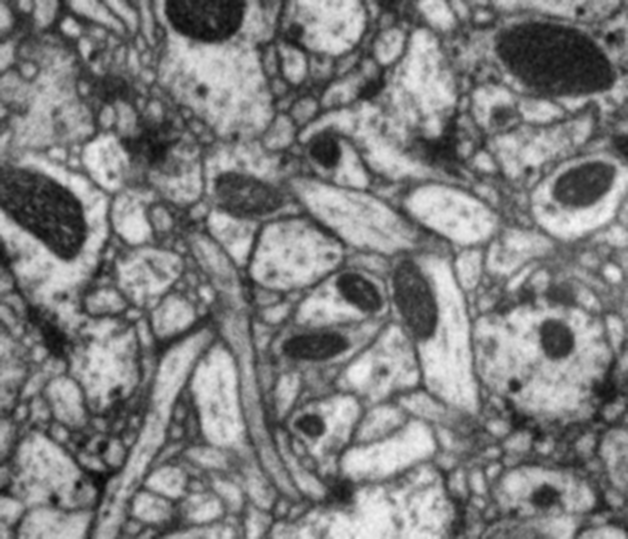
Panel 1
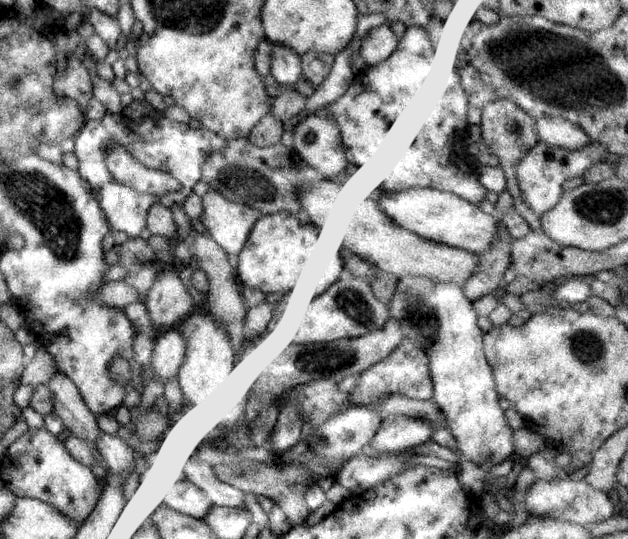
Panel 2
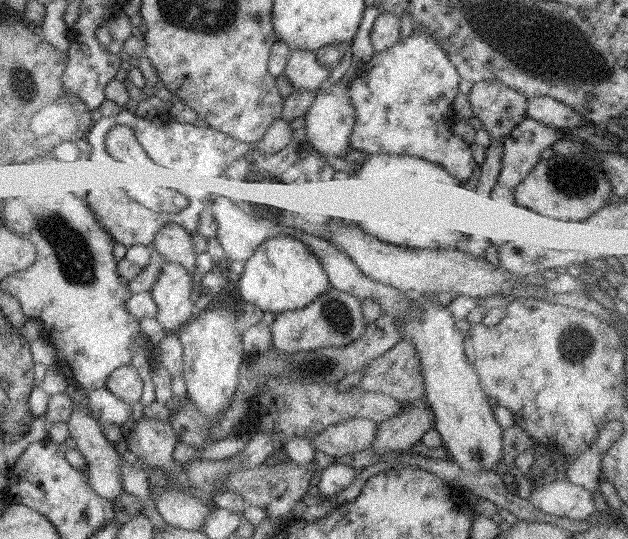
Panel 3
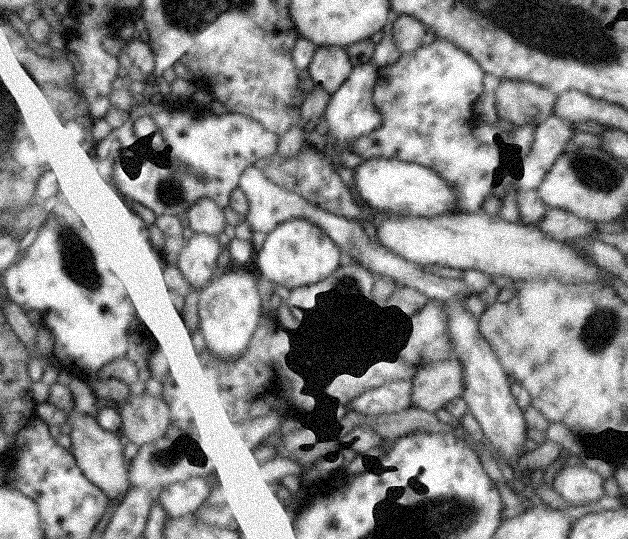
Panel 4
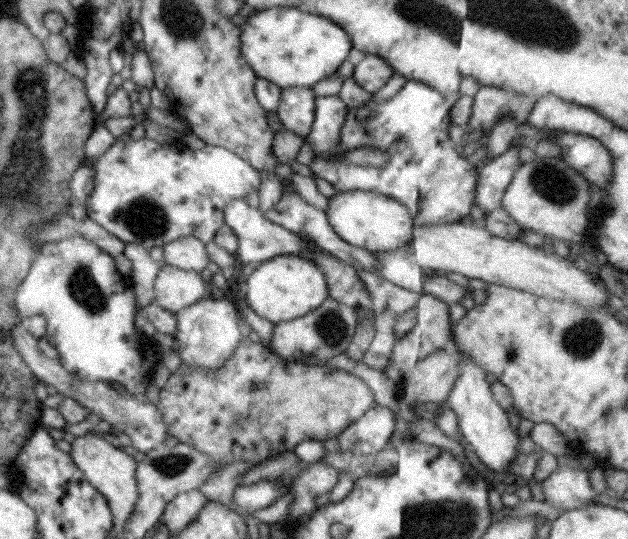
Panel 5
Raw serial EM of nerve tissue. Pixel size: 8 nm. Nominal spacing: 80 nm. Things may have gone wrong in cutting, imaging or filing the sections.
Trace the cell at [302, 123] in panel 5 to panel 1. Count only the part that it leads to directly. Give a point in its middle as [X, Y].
[294, 63]

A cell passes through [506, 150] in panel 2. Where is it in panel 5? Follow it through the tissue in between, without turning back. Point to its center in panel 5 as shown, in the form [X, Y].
[489, 107]

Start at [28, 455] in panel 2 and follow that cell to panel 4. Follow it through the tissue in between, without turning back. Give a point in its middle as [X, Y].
[70, 506]

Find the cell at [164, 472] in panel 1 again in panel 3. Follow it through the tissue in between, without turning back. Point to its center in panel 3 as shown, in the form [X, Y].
[180, 511]

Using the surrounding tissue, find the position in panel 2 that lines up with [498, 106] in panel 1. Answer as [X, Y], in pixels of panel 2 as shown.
[510, 120]

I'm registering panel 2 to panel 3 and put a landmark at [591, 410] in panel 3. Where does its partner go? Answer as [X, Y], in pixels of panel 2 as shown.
[604, 418]

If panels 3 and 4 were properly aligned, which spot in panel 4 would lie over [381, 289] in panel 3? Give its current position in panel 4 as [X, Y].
[394, 260]

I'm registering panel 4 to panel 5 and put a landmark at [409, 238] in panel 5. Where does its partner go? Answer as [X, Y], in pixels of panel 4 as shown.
[432, 206]

